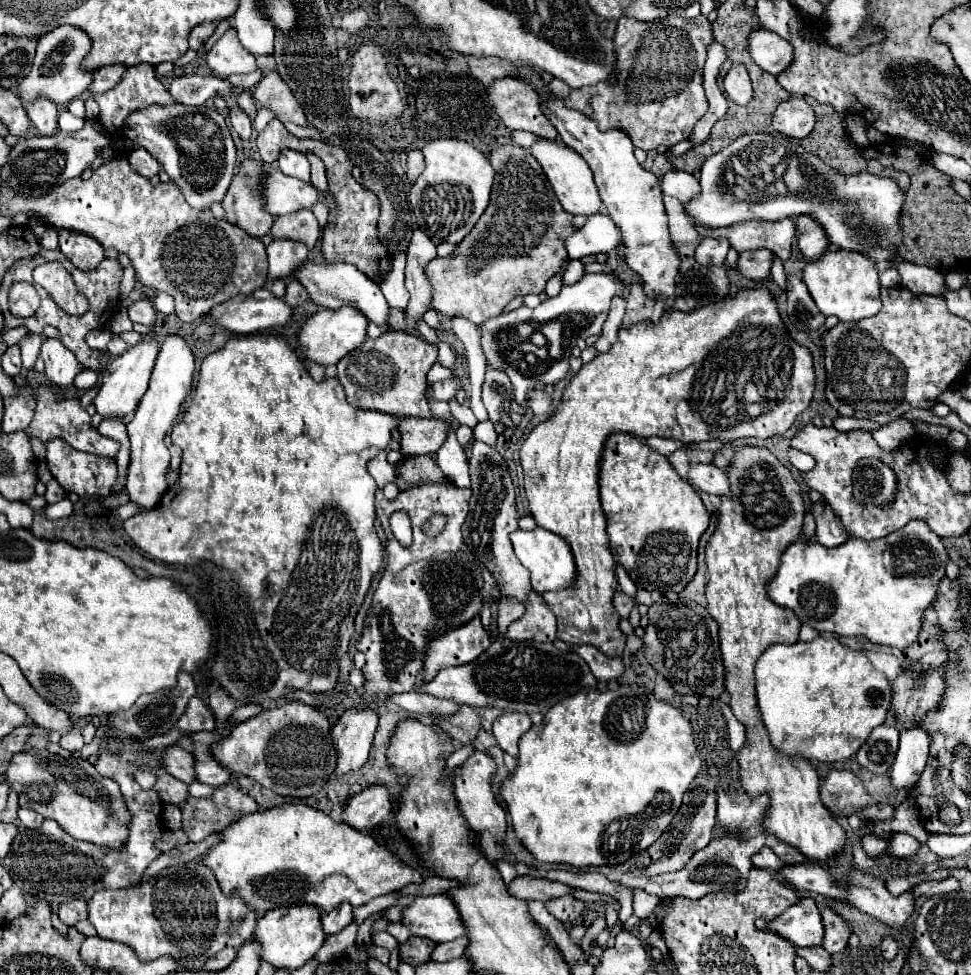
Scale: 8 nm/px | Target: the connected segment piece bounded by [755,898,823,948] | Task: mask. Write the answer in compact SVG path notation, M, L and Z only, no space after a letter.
M801 898L799 904L785 910L773 922L757 920L757 928L767 928L777 932L779 936L791 940L795 946L819 946L823 944L823 922L821 910L817 908L813 898Z

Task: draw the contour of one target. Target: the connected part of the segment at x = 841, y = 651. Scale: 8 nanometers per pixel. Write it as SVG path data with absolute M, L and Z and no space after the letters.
M817 636L811 642L799 640L795 644L769 646L755 666L755 690L773 746L785 754L803 754L803 758L819 762L841 762L851 758L869 738L871 730L885 722L891 702L889 680L873 668L865 652L851 650L837 638L825 636Z

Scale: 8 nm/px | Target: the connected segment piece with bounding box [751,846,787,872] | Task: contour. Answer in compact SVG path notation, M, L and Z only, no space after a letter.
M765 846L761 852L757 852L757 854L751 858L751 862L753 862L753 866L757 866L757 868L769 868L769 870L773 870L773 872L779 872L779 870L783 870L783 866L787 866L769 846Z

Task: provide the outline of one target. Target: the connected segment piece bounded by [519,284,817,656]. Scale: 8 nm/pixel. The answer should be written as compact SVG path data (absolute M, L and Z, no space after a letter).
M757 284L757 288L741 288L737 296L699 306L689 314L669 310L657 324L639 322L631 328L621 328L609 352L597 354L591 362L583 364L579 374L567 384L557 412L535 426L519 450L525 494L535 522L567 538L577 564L577 584L573 588L541 594L557 616L557 638L567 644L593 644L607 656L621 656L625 648L625 634L619 630L621 616L611 604L617 588L613 570L615 560L599 502L601 458L605 442L613 432L627 432L641 438L673 438L683 444L701 440L733 442L747 436L781 436L793 426L795 418L809 408L815 382L817 376L811 350L789 336L777 302L763 284Z

